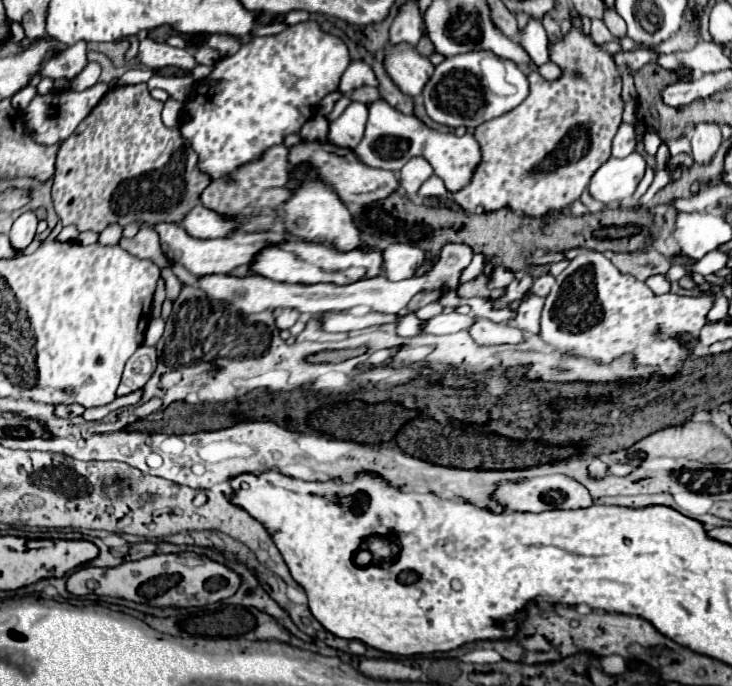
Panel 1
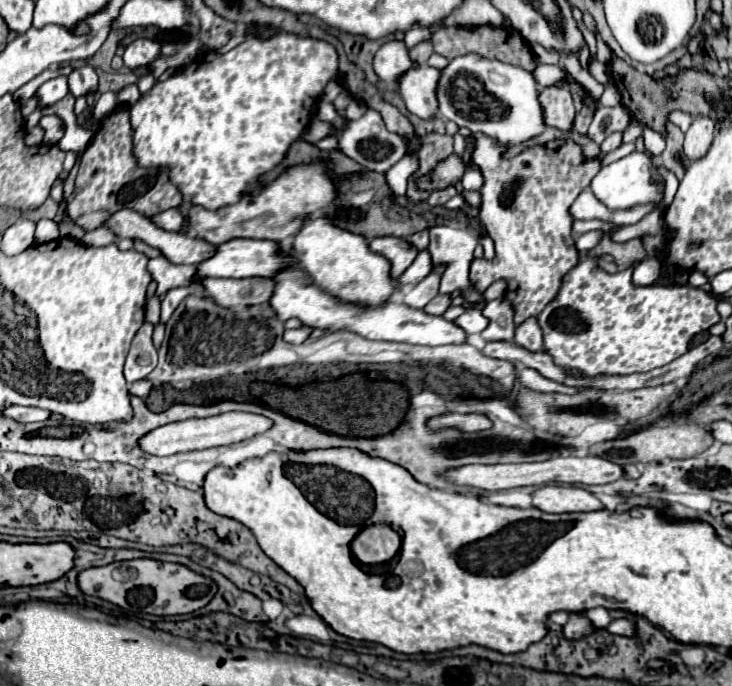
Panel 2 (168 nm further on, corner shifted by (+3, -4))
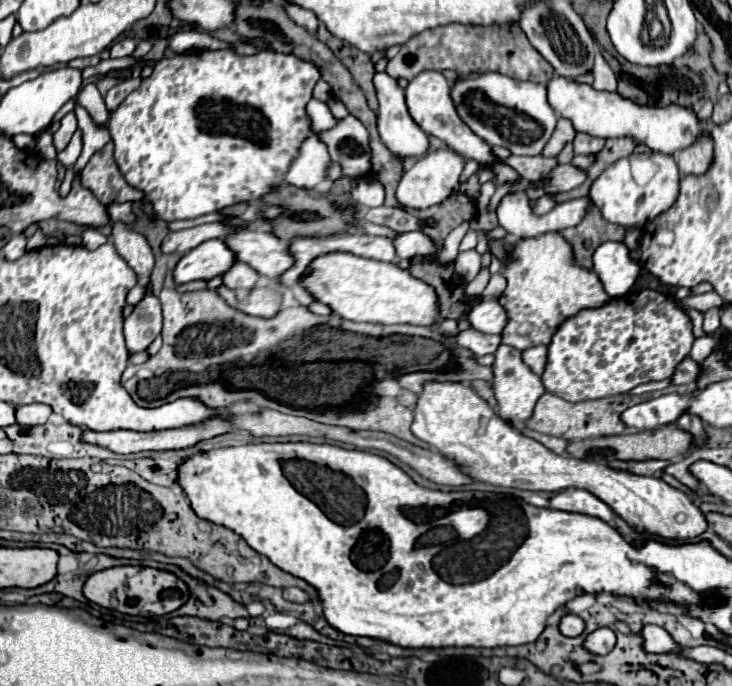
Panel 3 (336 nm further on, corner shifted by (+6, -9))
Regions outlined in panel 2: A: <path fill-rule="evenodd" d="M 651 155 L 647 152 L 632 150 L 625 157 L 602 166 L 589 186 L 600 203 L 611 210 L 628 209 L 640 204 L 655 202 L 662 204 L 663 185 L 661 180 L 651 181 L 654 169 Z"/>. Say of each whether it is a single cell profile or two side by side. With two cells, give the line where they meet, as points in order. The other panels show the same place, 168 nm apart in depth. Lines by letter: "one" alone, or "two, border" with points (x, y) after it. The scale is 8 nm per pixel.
A: one

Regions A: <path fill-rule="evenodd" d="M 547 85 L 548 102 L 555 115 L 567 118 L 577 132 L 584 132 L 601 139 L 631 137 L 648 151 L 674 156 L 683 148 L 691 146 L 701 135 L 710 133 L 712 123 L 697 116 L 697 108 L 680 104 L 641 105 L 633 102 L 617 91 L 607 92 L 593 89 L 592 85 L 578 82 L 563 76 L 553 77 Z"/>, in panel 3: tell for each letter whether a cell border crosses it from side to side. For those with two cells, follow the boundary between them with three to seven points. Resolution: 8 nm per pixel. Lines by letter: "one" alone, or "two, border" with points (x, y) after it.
A: one

